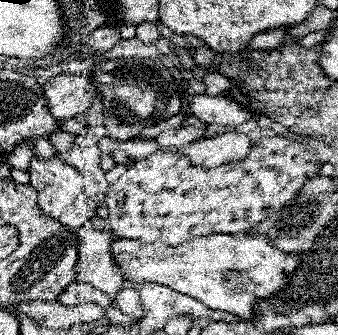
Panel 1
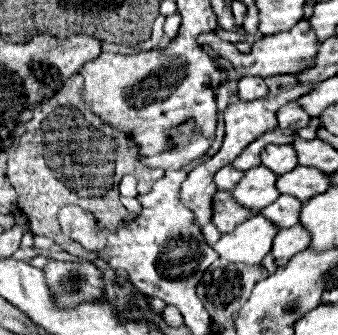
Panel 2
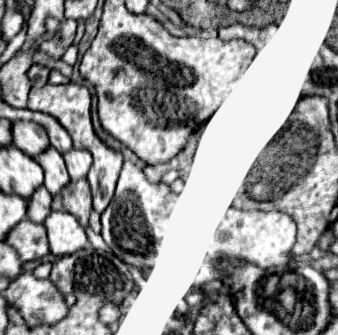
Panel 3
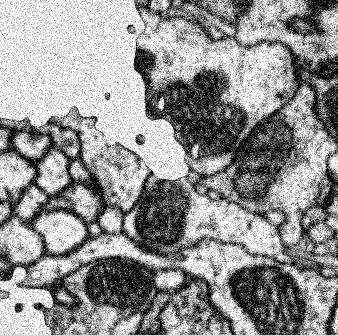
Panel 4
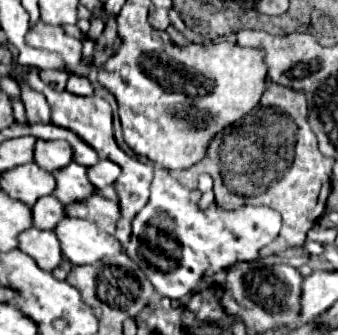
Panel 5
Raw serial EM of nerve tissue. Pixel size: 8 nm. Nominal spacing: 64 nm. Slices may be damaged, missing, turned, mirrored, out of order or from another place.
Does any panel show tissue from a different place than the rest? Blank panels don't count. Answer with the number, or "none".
1

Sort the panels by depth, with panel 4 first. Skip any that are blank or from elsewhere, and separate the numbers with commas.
4, 3, 5, 2

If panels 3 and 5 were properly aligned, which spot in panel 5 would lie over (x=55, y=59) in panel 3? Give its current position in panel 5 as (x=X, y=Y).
(x=68, y=65)

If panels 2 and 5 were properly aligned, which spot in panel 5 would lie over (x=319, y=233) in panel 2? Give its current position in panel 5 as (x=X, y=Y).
(x=17, y=240)

